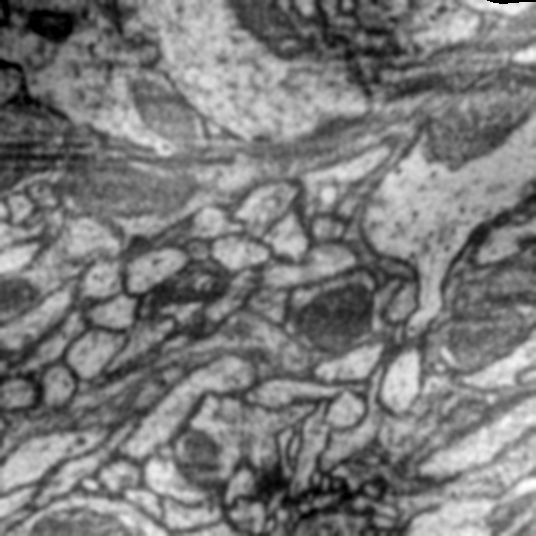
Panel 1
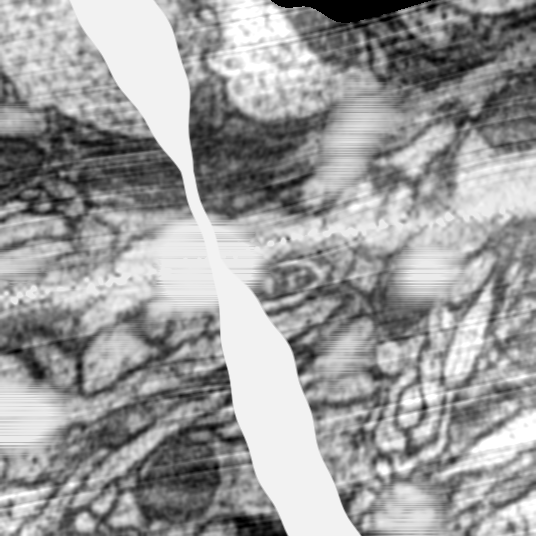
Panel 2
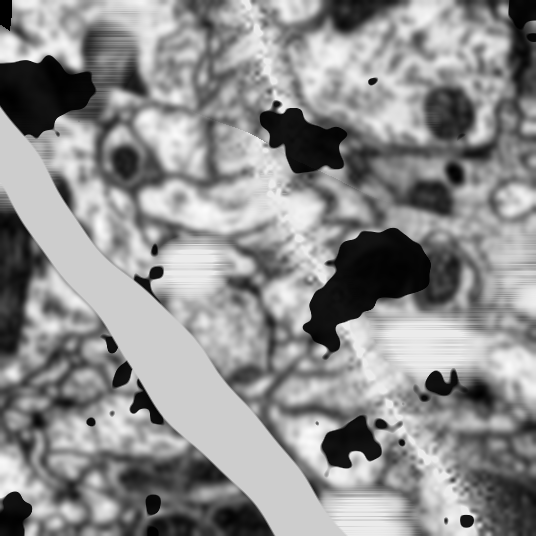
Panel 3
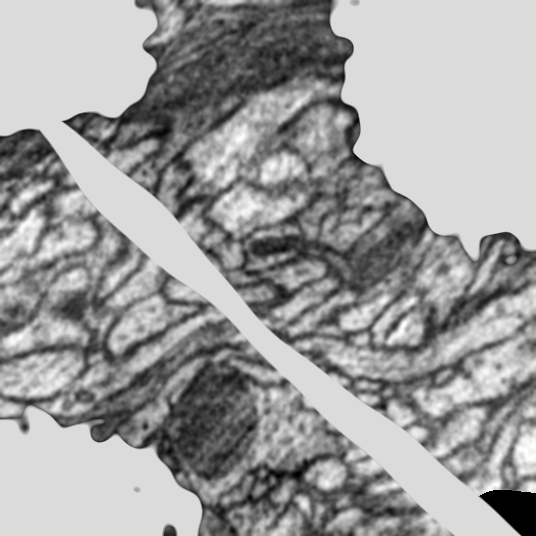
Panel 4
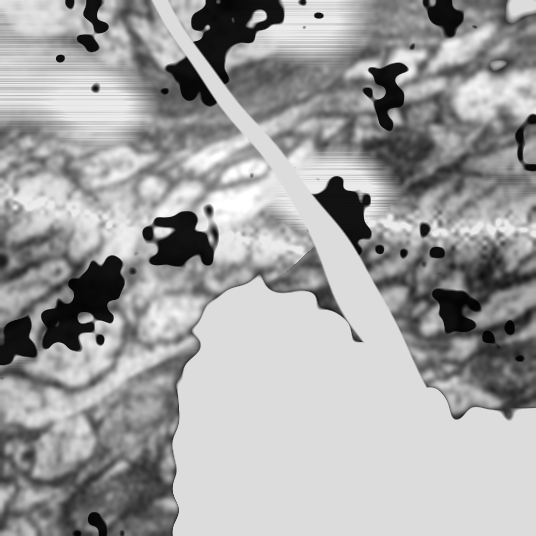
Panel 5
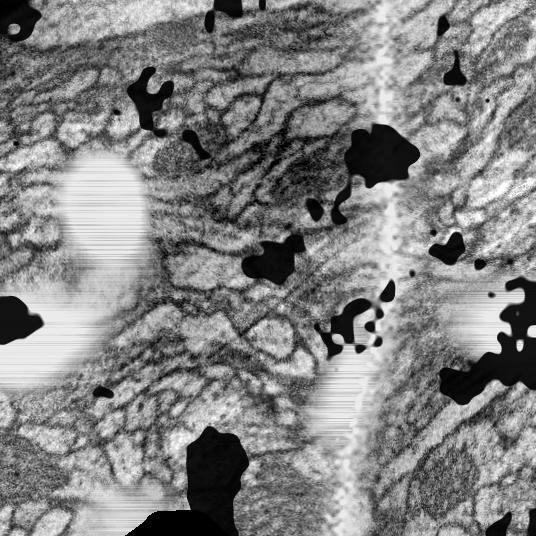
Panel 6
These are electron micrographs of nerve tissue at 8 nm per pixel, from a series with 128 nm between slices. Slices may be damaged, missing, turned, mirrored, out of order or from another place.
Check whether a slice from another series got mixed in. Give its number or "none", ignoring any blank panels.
3

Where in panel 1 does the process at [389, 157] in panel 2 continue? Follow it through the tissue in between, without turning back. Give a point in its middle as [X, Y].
[321, 190]

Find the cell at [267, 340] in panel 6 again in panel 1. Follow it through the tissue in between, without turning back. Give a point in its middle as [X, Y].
[358, 365]

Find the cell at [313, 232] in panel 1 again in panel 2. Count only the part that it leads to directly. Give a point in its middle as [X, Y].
[403, 199]

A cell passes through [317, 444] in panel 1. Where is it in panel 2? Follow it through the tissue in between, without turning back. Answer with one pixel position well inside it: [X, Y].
[387, 435]

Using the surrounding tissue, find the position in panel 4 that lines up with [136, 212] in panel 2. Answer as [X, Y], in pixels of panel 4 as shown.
[163, 149]

